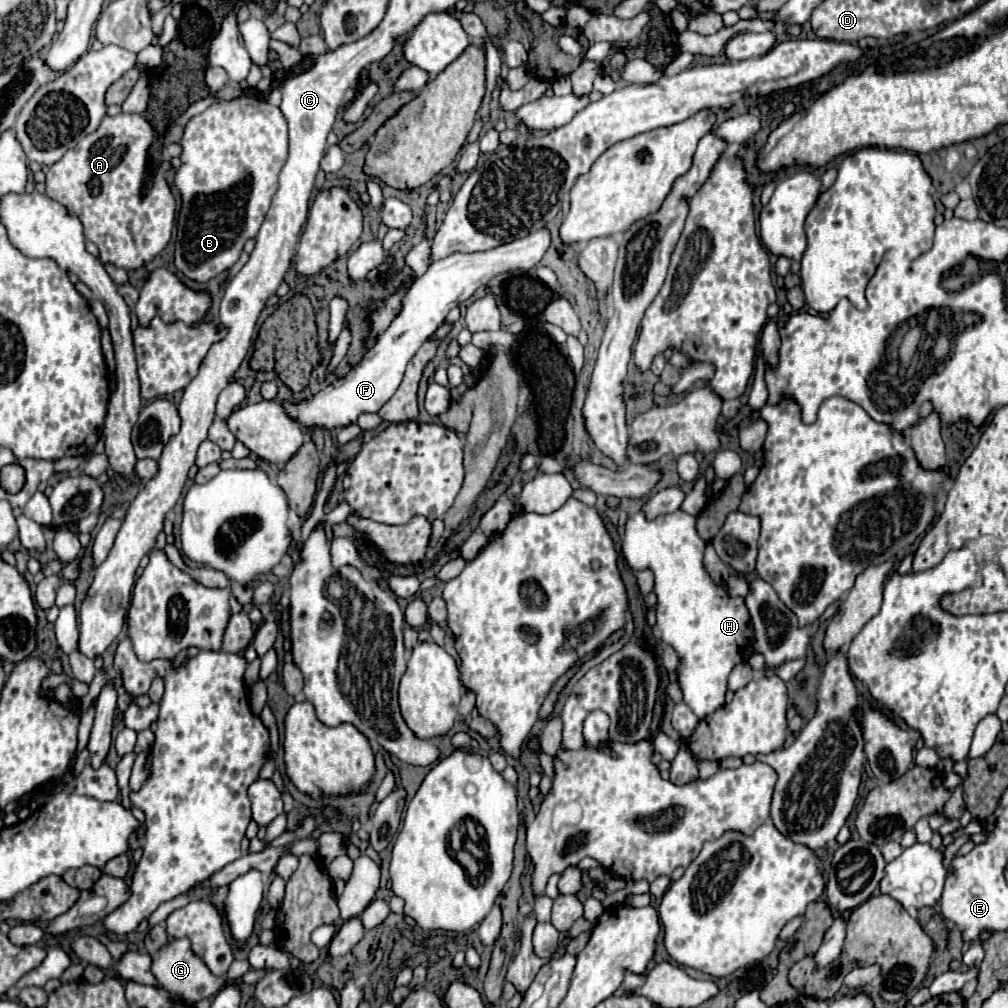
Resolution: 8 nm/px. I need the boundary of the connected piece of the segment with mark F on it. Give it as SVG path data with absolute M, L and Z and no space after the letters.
M542 227L536 233L500 245L498 249L490 249L482 253L452 253L450 257L434 261L422 277L414 279L402 303L402 313L390 323L390 327L382 333L382 337L378 337L376 345L362 357L362 361L354 365L348 371L348 375L336 379L326 389L312 395L310 399L298 403L280 401L286 415L296 423L300 423L306 431L314 431L314 429L332 431L338 427L348 427L352 423L358 423L358 417L362 413L378 413L382 405L398 389L408 361L414 357L420 345L434 333L434 329L446 319L452 307L470 299L478 287L484 287L490 279L494 279L500 273L536 267L542 261L544 253L550 249L550 243L552 243L550 231Z

